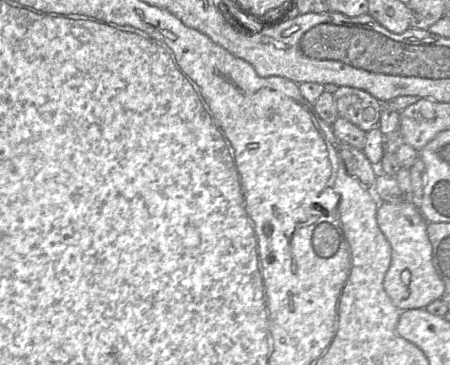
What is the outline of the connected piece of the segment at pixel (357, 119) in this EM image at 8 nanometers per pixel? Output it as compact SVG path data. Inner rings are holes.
M340 86L333 94L339 117L343 117L365 132L378 126L382 102L368 92Z

